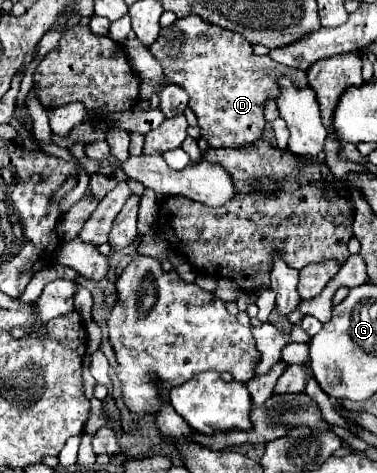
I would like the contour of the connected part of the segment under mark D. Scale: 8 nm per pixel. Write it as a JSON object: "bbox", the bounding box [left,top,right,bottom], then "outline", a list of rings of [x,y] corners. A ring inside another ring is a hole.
{"bbox":[149,16,309,148],"outline":[[[187,16],[177,20],[169,28],[161,28],[159,38],[151,44],[149,50],[161,62],[165,78],[185,88],[185,92],[189,94],[189,108],[199,120],[201,138],[205,138],[211,148],[245,148],[247,144],[257,142],[265,128],[263,104],[267,98],[277,98],[281,94],[281,78],[289,78],[297,88],[309,86],[305,70],[291,70],[281,66],[279,62],[273,62],[273,58],[269,56],[257,56],[241,34],[203,22],[203,18],[197,16]]]}

